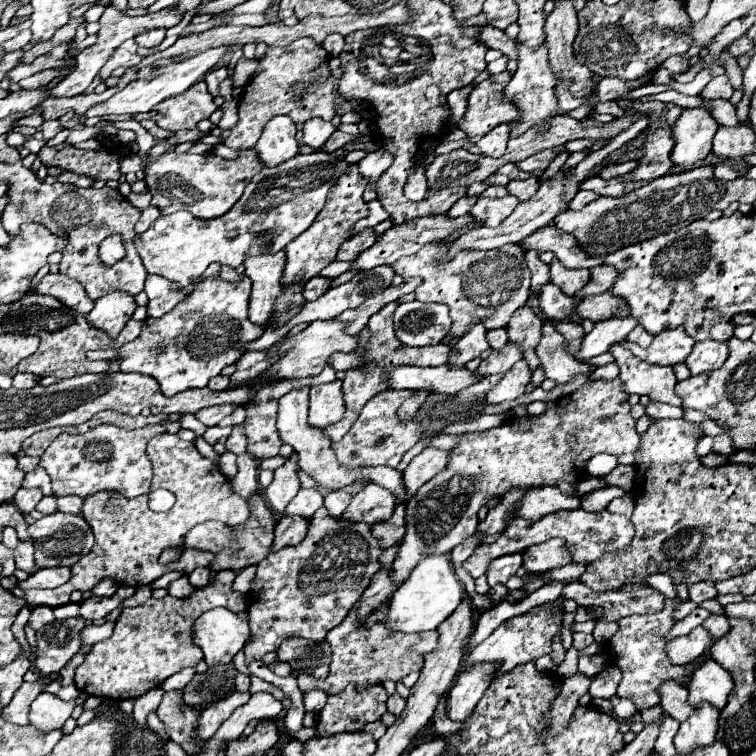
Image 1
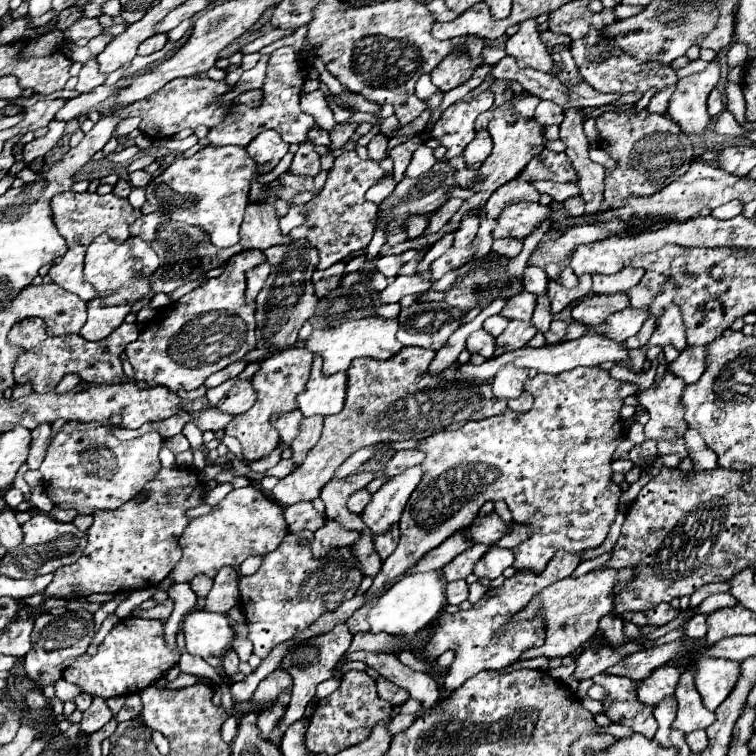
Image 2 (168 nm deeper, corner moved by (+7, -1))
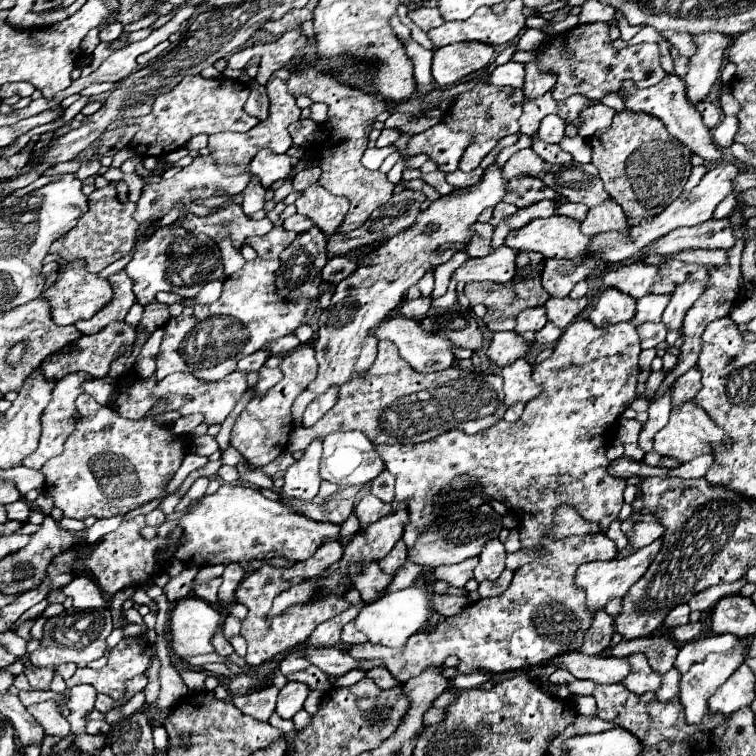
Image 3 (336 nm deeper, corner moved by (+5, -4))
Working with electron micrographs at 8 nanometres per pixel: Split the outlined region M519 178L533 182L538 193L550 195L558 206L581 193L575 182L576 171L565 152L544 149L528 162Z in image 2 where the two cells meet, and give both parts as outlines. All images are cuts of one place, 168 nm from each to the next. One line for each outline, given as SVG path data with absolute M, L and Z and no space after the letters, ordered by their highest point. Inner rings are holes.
M544 149L534 156L524 170L519 173L524 181L536 182L549 180L549 182L575 182L576 171L571 165L565 152Z
M541 180L533 182L533 186L537 189L538 193L550 195L558 206L562 205L563 201L566 201L569 197L578 196L581 193L576 182L562 183Z

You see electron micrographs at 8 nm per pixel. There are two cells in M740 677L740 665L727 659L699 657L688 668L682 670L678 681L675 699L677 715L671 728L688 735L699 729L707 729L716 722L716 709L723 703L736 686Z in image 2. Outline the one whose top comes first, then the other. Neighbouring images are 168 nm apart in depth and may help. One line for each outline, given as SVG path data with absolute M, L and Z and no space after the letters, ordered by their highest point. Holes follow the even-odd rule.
M699 657L693 666L696 690L702 696L704 706L716 712L736 686L740 677L740 665L727 659Z
M692 665L682 670L675 691L675 699L677 715L672 723L672 729L682 731L686 736L699 729L707 729L716 722L715 712L709 711L704 706L702 696L696 690Z

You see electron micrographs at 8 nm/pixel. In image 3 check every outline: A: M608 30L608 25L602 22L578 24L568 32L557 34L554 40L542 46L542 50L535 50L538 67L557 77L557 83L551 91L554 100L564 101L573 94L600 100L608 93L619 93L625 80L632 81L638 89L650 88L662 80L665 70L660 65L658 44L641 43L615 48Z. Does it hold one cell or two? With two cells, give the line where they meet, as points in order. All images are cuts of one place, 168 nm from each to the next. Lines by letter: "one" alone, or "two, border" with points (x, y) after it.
A: one

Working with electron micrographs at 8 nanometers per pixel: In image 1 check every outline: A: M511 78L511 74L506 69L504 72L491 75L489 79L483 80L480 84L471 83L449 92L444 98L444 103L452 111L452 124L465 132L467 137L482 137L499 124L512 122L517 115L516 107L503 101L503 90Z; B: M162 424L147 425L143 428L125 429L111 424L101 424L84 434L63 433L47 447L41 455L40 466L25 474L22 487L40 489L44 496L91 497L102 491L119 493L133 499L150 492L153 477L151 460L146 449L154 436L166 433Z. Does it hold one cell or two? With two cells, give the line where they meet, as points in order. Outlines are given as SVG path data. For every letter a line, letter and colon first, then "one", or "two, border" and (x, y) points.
A: two, border (476, 84), (466, 97), (466, 110), (454, 123)
B: two, border (39, 466), (49, 476), (53, 493)

